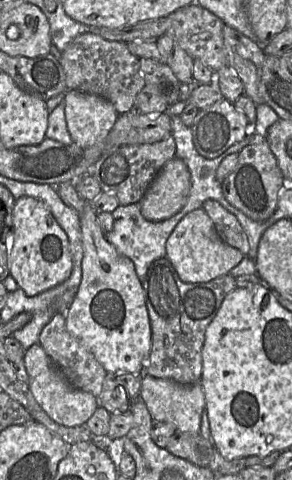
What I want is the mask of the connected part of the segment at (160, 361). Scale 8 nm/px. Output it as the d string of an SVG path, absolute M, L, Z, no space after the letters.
M165 256L151 263L142 284L152 331L151 350L143 366L143 375L180 385L200 383L206 328L224 298L238 287L236 279L226 274L208 282L185 283Z

